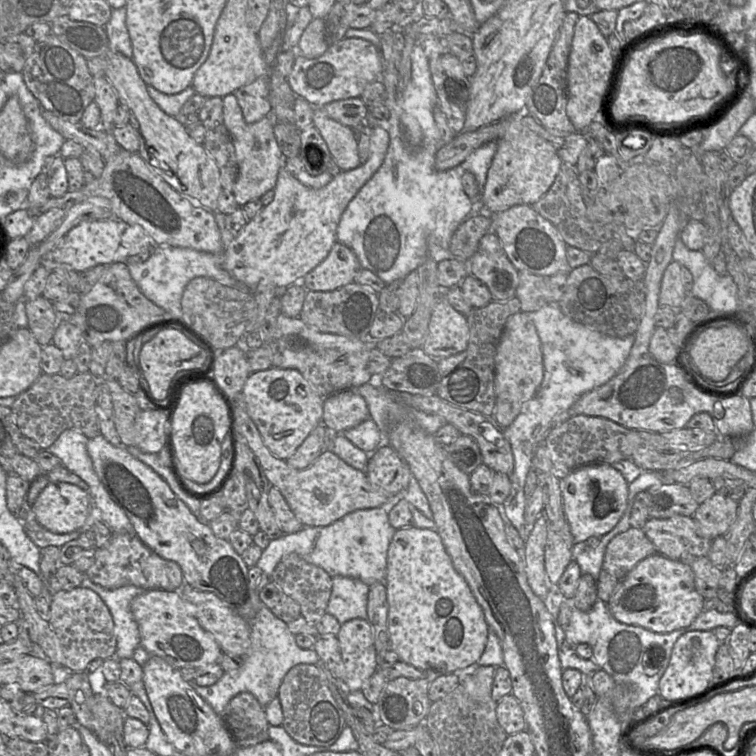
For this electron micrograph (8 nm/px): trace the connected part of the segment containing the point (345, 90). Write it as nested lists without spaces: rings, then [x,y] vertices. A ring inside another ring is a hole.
[[[347,38],[331,43],[317,58],[298,55],[287,81],[298,97],[314,107],[324,107],[336,100],[360,97],[365,87],[375,81],[382,82],[384,62],[380,49],[362,38]]]

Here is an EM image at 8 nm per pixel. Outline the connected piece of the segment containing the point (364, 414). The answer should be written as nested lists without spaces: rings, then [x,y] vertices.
[[[353,390],[324,397],[322,423],[335,432],[351,429],[369,419],[365,399]]]

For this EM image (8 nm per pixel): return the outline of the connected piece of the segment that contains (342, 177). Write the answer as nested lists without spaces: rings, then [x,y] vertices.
[[[382,126],[372,127],[369,158],[355,169],[342,171],[320,189],[310,188],[281,168],[274,199],[247,222],[224,250],[223,267],[251,290],[259,283],[287,287],[320,264],[337,241],[337,227],[349,202],[381,167],[390,135]]]

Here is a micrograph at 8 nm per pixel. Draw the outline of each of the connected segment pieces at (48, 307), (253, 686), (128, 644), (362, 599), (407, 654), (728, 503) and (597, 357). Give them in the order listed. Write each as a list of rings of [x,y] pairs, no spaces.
[[[40,296],[34,300],[27,300],[25,309],[28,318],[27,328],[37,342],[41,346],[52,343],[55,329],[61,318],[54,309],[53,302]]]
[[[266,606],[256,612],[249,620],[251,626],[251,645],[242,657],[242,665],[235,671],[224,672],[222,677],[213,685],[202,687],[195,681],[188,682],[195,692],[207,703],[216,714],[222,715],[230,700],[239,693],[252,694],[262,707],[273,700],[286,673],[298,664],[312,664],[319,668],[320,660],[313,649],[302,649],[295,642],[287,623],[277,618]]]
[[[88,577],[84,578],[81,587],[90,589],[98,594],[110,611],[116,638],[116,653],[114,658],[118,660],[132,658],[134,651],[140,646],[140,633],[138,624],[131,612],[131,602],[136,596],[148,590],[143,590],[132,585],[126,585],[115,589],[106,589],[94,584]]]
[[[333,577],[326,612],[341,624],[352,619],[366,619],[369,588],[370,585],[356,578]]]
[[[406,527],[395,531],[387,552],[384,584],[387,590],[389,644],[400,661],[428,674],[455,674],[477,663],[489,633],[484,613],[464,578],[455,570],[441,537],[434,529]]]
[[[715,493],[710,499],[700,504],[693,518],[698,533],[709,540],[725,536],[734,523],[738,512],[738,502]]]
[[[547,304],[537,311],[527,313],[527,315],[534,324],[541,341],[544,375],[535,395],[522,405],[515,420],[504,428],[504,436],[511,445],[514,457],[514,469],[509,475],[511,489],[503,502],[503,507],[507,518],[517,530],[522,529],[524,524],[526,477],[537,449],[543,444],[548,431],[553,426],[553,419],[562,412],[571,409],[581,396],[613,378],[624,366],[634,343],[633,335],[622,338],[610,337],[573,321],[562,312],[558,304]]]

